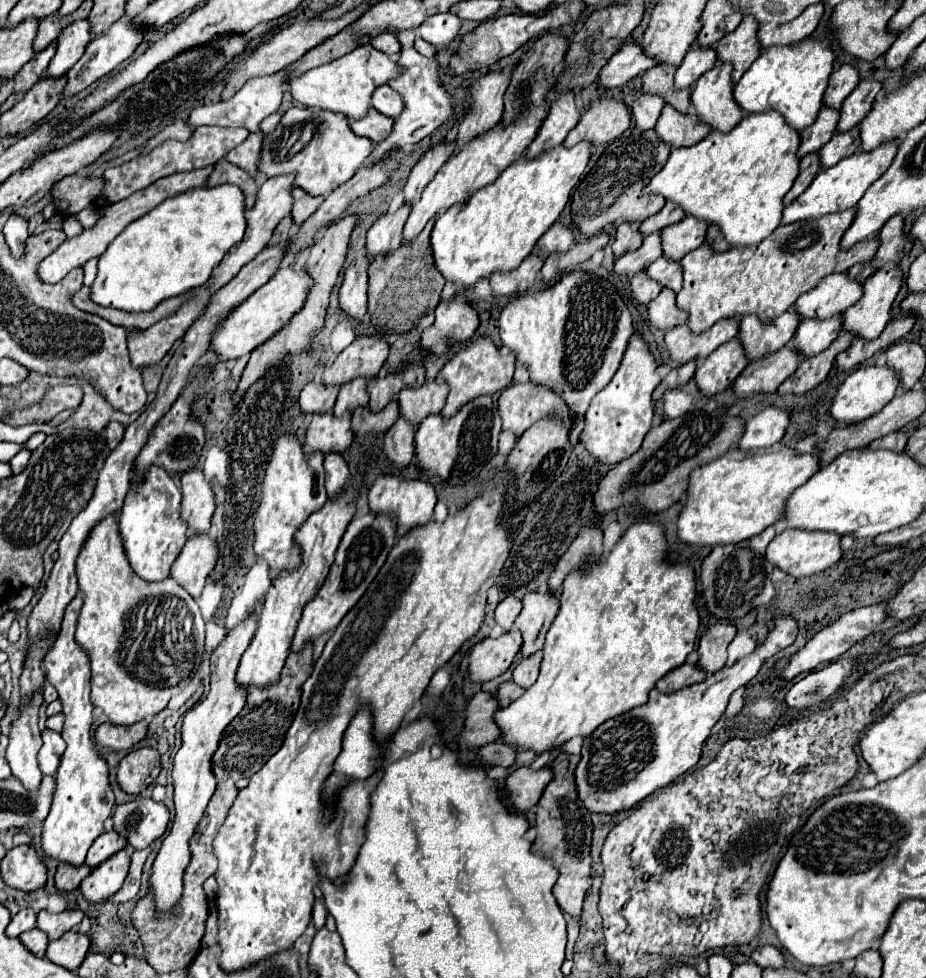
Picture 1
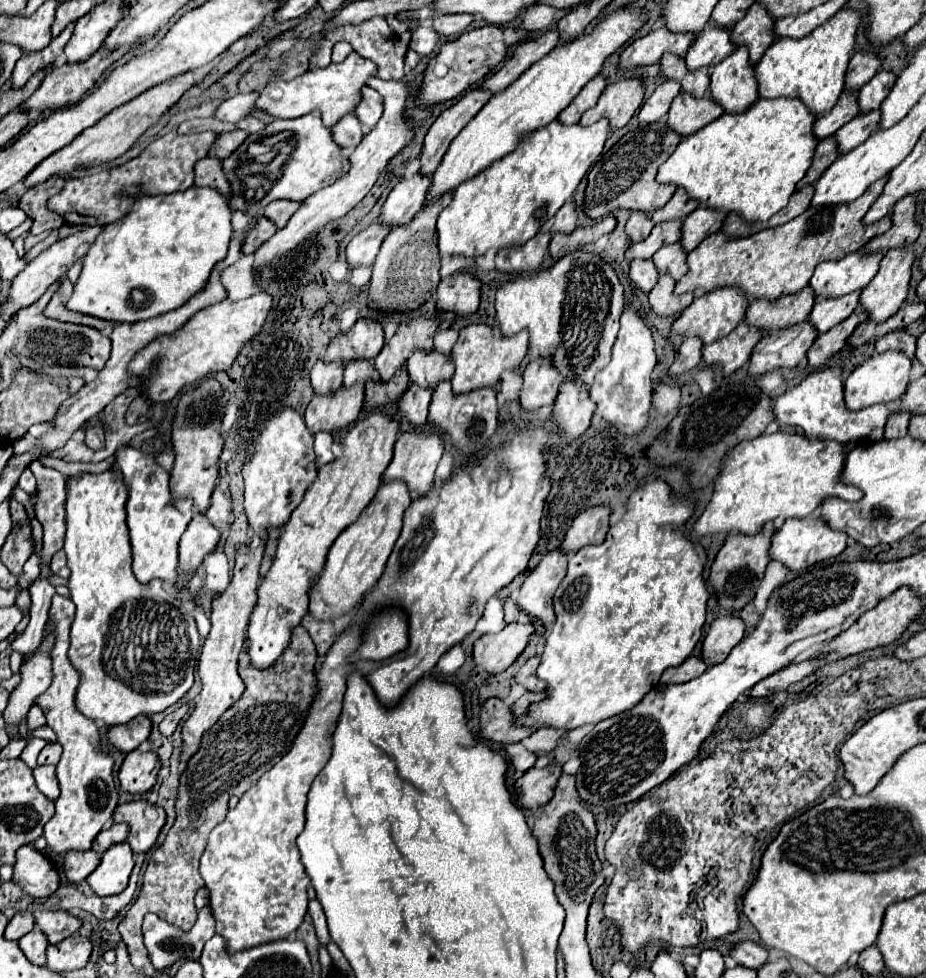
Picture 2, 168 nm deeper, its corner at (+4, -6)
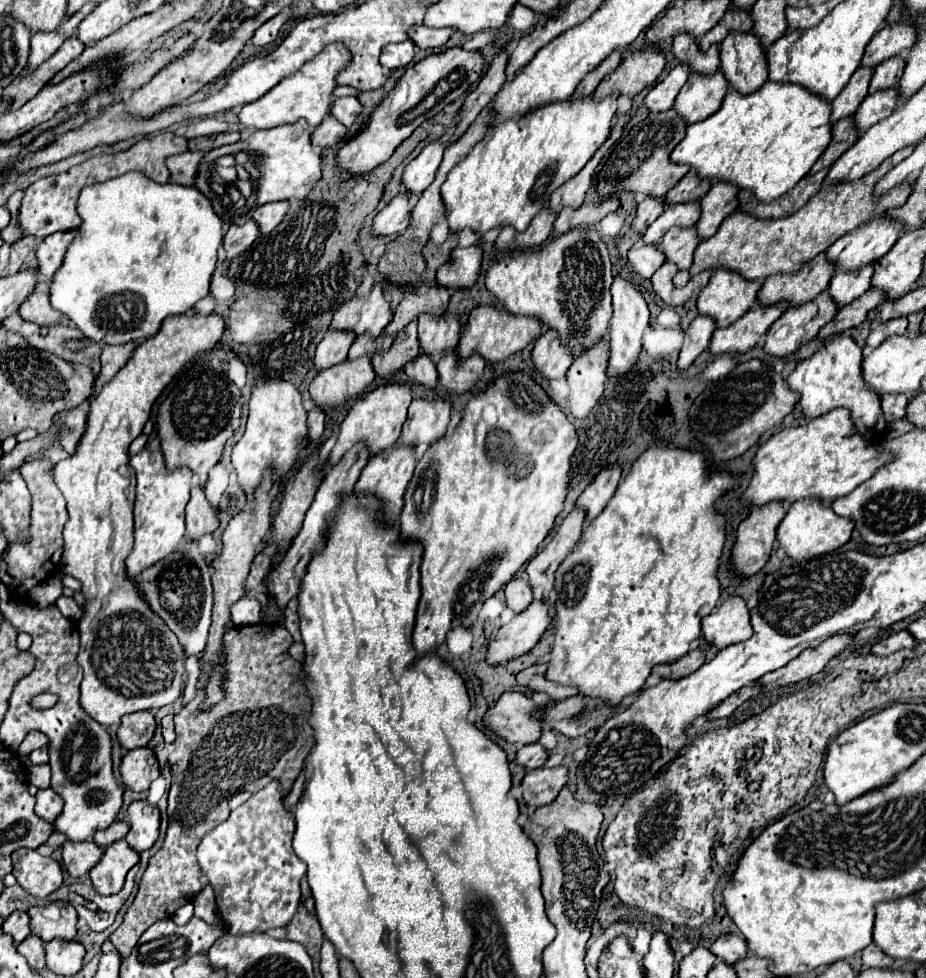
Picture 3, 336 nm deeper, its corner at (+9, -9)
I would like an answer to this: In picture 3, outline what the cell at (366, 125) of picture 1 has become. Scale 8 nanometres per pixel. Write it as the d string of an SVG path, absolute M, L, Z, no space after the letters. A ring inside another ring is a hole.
M328 116L324 120L324 124L320 124L314 132L312 132L312 144L316 150L324 150L336 144L346 142L348 138L348 128L344 124L340 124L336 118Z

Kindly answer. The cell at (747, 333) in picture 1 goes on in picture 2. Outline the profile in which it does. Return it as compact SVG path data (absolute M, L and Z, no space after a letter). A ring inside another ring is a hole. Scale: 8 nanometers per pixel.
M807 285L799 293L791 293L773 301L755 299L747 309L745 321L749 321L749 325L763 327L765 331L791 327L809 317L813 303L815 303L813 289L809 289Z

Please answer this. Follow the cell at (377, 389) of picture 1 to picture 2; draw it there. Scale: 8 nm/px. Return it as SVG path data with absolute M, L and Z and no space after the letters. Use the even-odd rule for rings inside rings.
M419 317L399 325L395 335L385 343L375 357L375 367L381 373L381 381L389 381L393 373L411 357L415 349L433 349L433 335L439 327L439 319Z

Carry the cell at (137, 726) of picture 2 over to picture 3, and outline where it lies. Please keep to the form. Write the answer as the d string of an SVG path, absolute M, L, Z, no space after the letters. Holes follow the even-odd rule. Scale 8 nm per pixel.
M136 712L124 716L124 720L118 726L116 738L122 748L134 750L146 746L152 740L154 730L156 730L154 716L150 712Z

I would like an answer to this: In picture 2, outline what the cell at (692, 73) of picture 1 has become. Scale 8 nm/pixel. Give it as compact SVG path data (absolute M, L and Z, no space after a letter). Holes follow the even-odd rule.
M707 25L695 39L693 47L687 51L687 67L691 71L699 67L713 67L719 61L723 61L729 53L733 53L737 45L731 41L731 29L729 27L717 27Z

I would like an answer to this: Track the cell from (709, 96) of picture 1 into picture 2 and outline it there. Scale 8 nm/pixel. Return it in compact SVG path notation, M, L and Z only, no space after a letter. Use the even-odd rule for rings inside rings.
M739 47L711 69L709 89L727 113L743 113L757 101L755 65L749 61L747 47Z

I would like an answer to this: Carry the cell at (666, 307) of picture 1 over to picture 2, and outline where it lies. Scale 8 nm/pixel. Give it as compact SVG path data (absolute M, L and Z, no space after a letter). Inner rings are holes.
M661 275L657 285L651 289L649 303L657 315L673 315L677 311L683 311L685 303L689 303L689 299L693 299L693 295L685 295L685 297L673 295L673 287L675 287L673 277Z

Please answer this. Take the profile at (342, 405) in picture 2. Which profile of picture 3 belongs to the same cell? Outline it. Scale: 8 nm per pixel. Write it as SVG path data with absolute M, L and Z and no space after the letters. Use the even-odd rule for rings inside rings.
M368 356L354 362L344 360L324 372L318 372L310 384L310 398L316 408L340 408L344 402L360 398L372 384L374 372Z

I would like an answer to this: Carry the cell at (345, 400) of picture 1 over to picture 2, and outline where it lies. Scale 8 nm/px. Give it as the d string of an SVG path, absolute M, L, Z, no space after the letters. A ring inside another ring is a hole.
M353 359L345 365L345 379L343 379L345 387L355 385L355 381L369 380L379 380L379 373L373 365L373 359Z

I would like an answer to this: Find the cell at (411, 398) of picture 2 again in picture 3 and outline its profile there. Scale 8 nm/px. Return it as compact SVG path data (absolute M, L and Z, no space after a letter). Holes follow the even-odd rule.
M420 354L412 362L408 362L404 366L404 374L406 374L408 382L418 382L418 384L422 384L428 390L436 388L436 382L438 382L436 364L424 354Z

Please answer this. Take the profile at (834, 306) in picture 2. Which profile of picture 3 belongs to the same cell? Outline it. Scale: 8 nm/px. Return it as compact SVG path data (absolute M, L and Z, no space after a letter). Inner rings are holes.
M872 266L860 268L860 272L836 272L830 280L828 296L840 310L870 288L870 278L872 278Z

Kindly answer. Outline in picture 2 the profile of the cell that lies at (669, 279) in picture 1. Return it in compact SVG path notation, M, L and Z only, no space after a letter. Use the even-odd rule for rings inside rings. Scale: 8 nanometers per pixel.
M675 241L671 245L663 245L655 255L653 255L655 267L659 273L669 273L675 281L679 281L687 273L687 253L683 251L681 243Z

